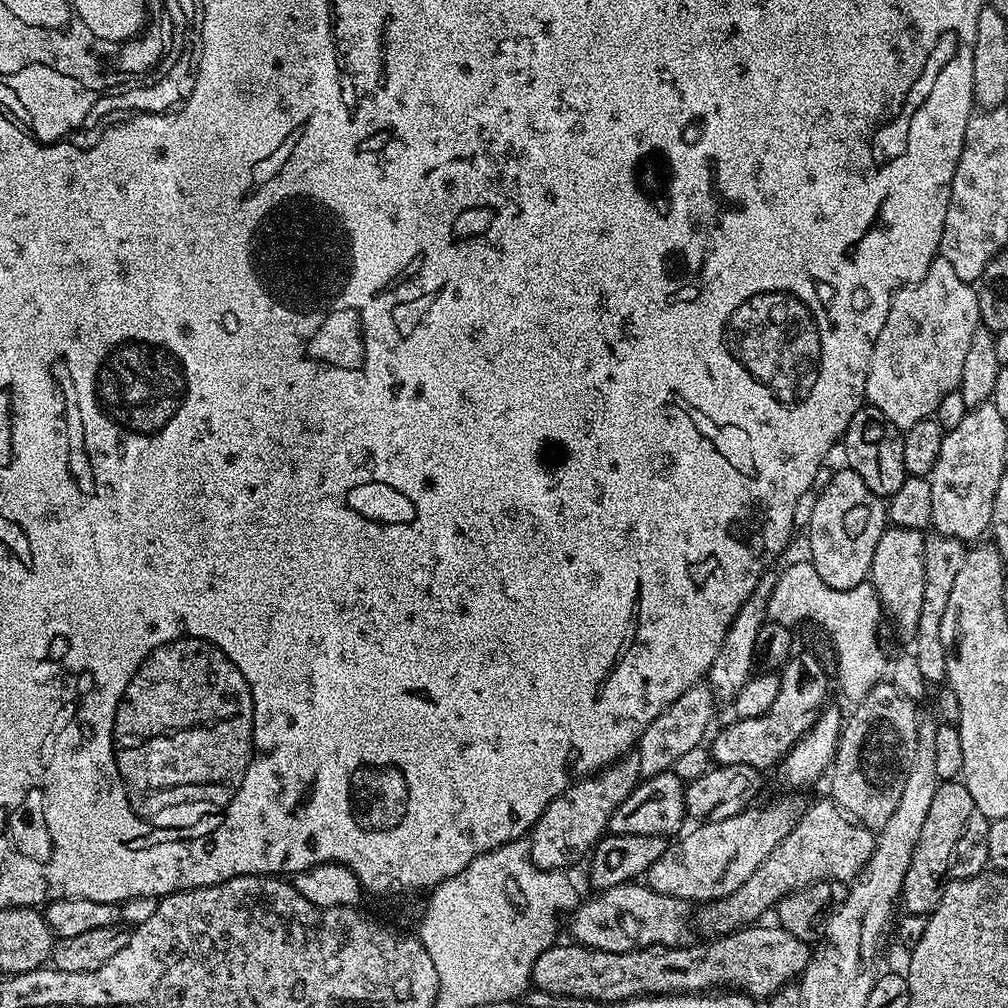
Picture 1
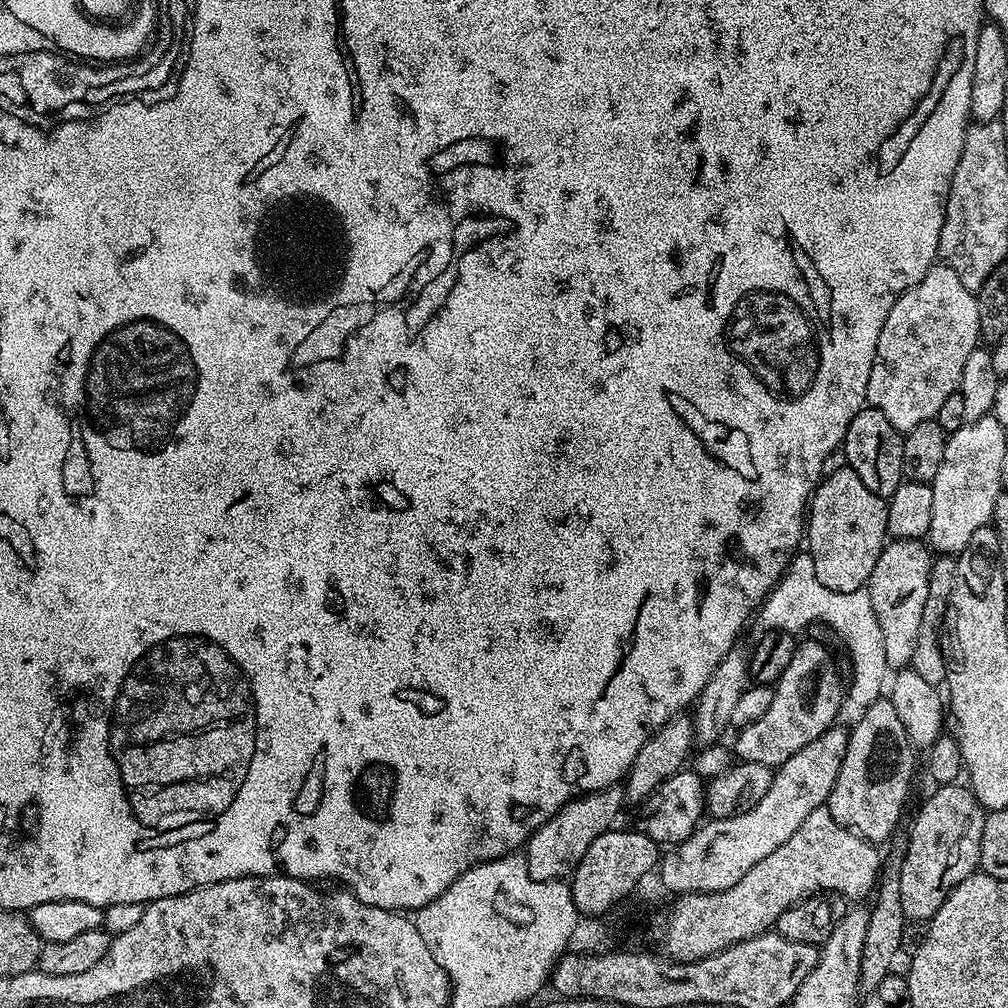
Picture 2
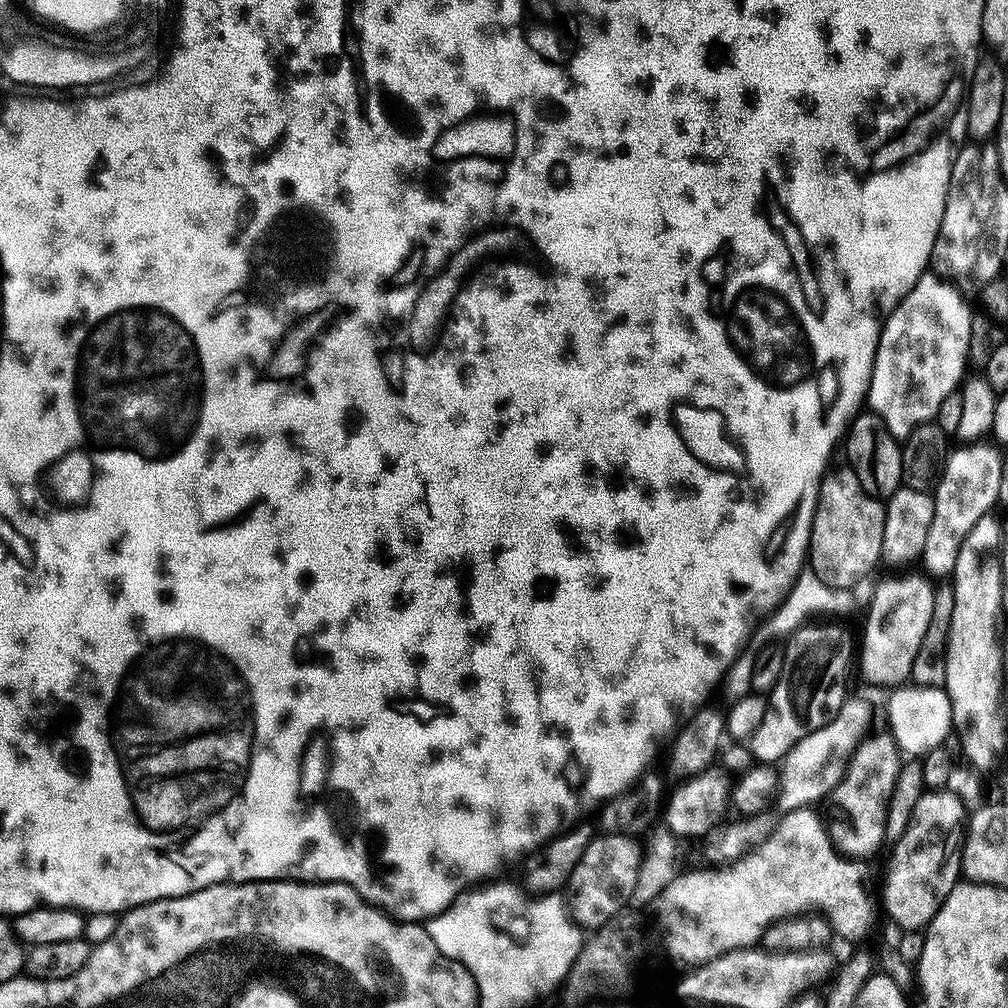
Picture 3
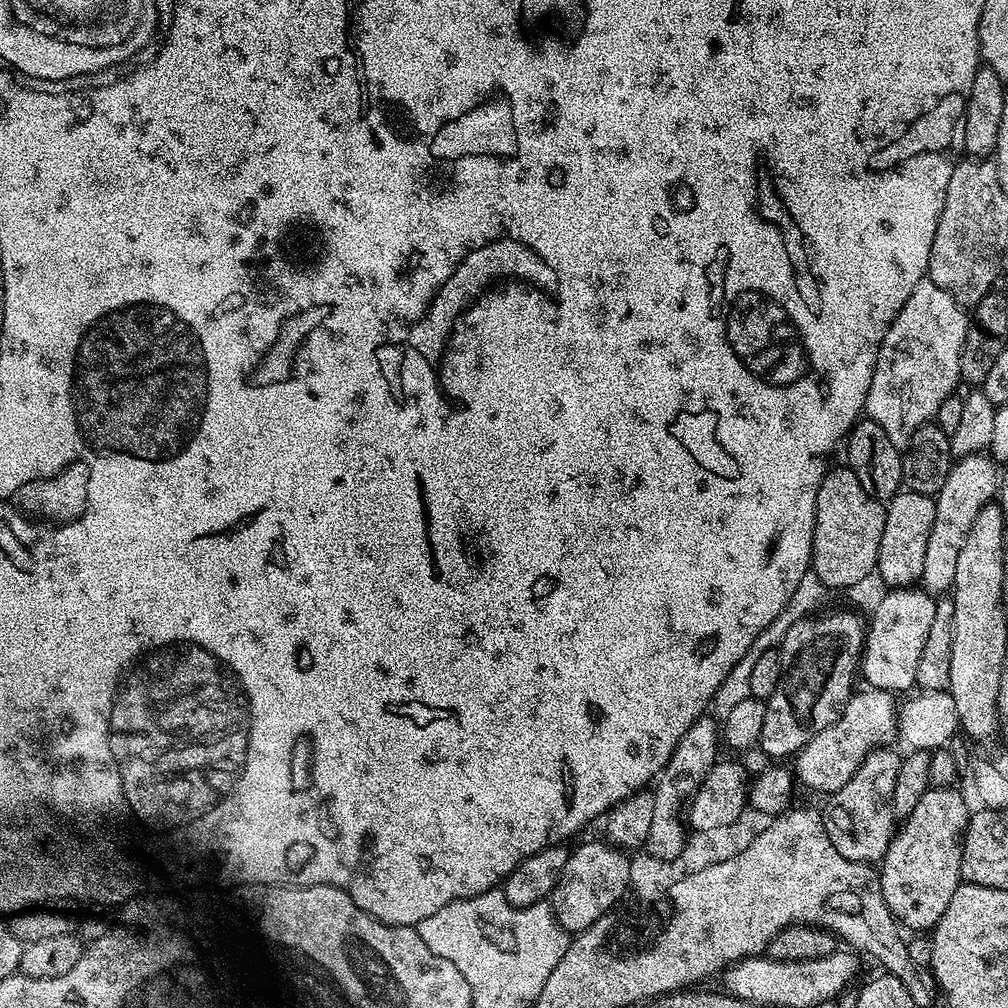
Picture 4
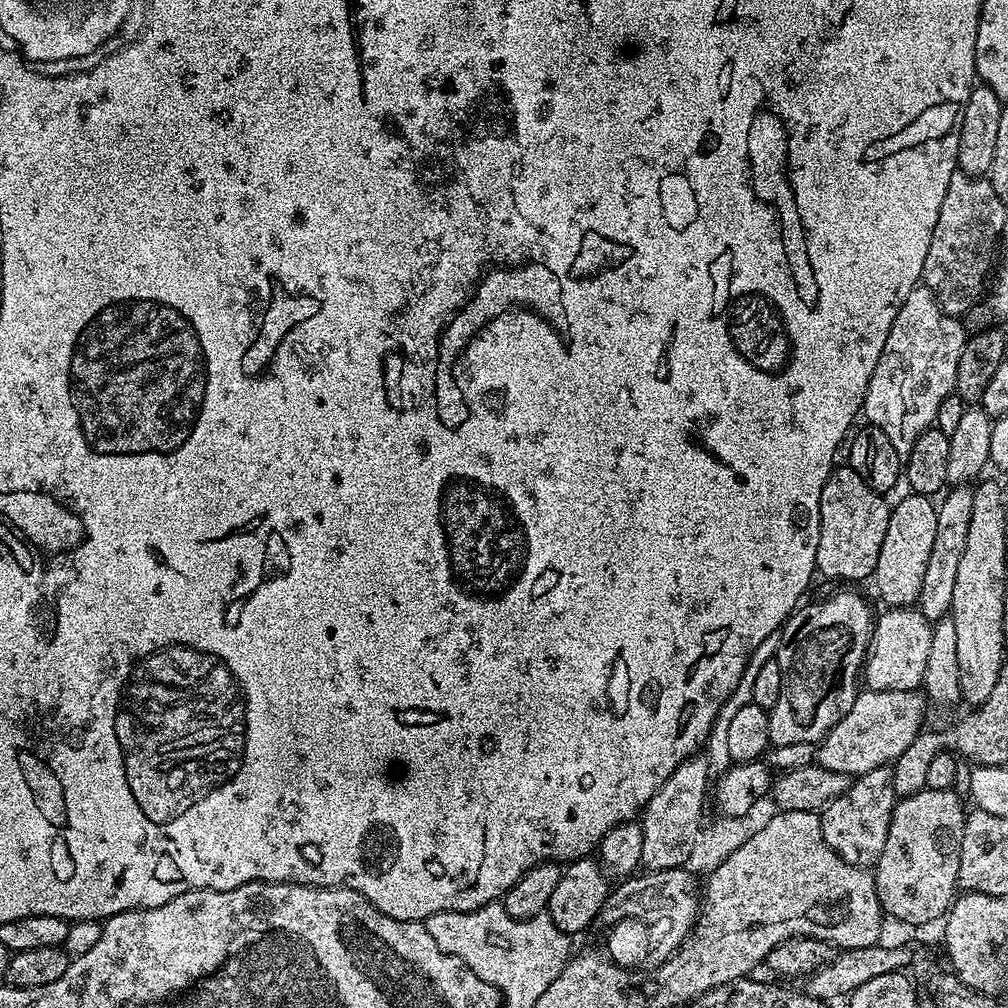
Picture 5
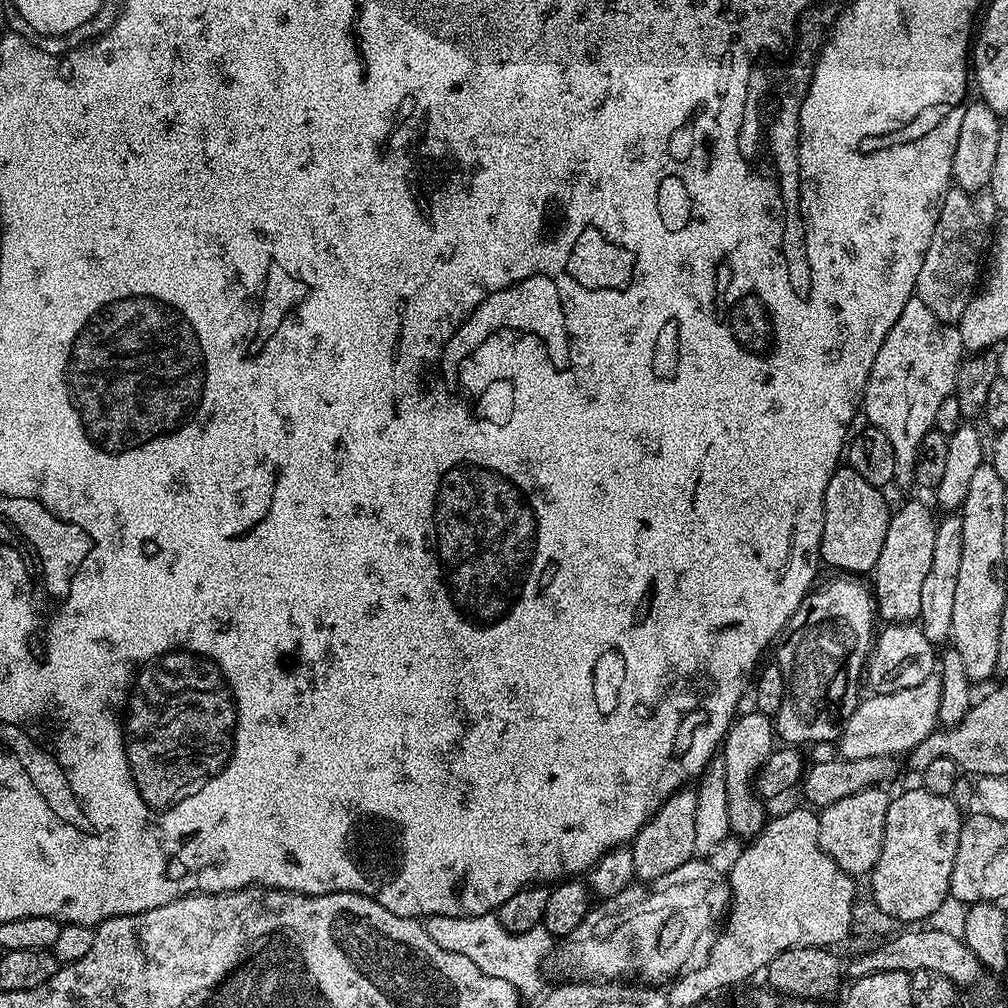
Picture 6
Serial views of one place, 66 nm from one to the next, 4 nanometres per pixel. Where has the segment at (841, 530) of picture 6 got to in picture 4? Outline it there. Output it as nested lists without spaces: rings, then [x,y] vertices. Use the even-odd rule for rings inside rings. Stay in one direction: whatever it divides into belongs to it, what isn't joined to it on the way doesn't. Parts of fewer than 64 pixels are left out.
[[[832,466],[825,471],[815,501],[811,571],[821,580],[825,589],[852,588],[876,572],[878,546],[882,542],[882,530],[886,522],[885,505],[862,490],[858,474],[854,474],[854,470],[847,466]]]

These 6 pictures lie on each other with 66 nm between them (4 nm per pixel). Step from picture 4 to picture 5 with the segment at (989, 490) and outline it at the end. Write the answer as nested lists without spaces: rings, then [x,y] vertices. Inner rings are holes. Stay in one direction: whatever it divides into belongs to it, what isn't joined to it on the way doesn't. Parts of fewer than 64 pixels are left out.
[[[956,486],[951,491],[943,497],[944,501],[939,501],[936,509],[938,530],[934,533],[934,547],[930,549],[930,563],[927,564],[926,575],[922,578],[922,590],[918,601],[918,610],[930,622],[938,621],[951,613],[954,578],[958,578],[962,550],[966,550],[966,533],[970,531],[970,509],[974,506],[973,489],[968,486]]]

